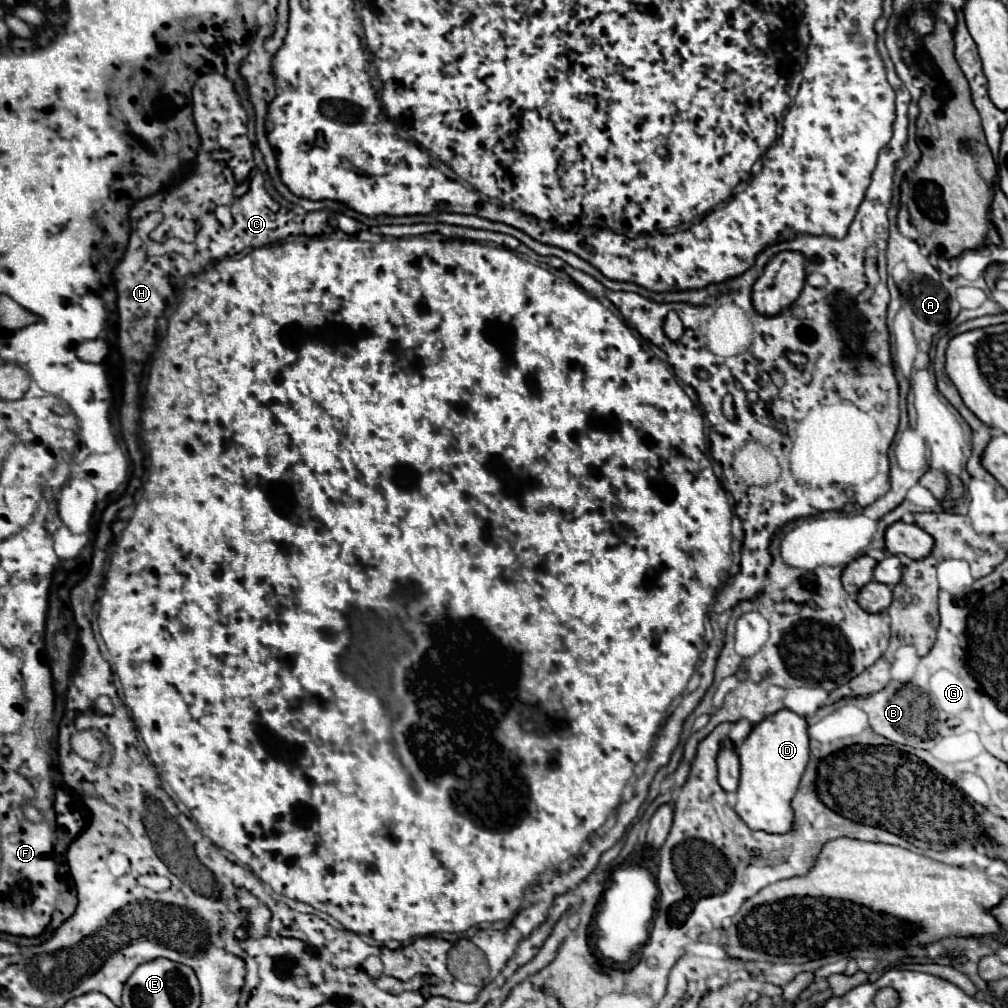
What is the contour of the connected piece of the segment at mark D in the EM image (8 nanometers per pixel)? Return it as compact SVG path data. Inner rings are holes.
M778 710L758 722L738 746L740 784L736 790L736 812L752 830L788 832L792 826L790 800L808 764L808 724L792 710Z

